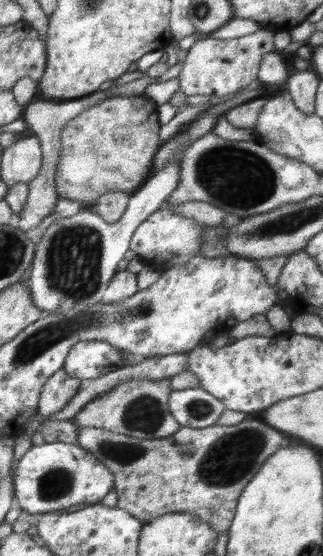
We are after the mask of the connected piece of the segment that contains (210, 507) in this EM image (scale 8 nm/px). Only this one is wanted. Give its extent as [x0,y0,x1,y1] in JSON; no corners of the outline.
[68,415,285,535]

